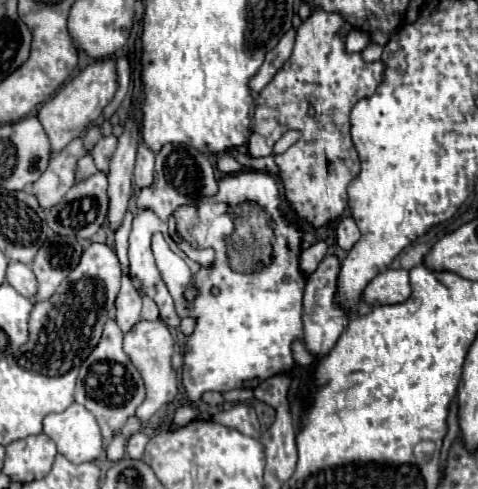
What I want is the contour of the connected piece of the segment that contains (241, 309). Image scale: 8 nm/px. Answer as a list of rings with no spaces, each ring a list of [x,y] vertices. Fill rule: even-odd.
[[[243,170],[239,174],[225,174],[219,178],[217,182],[219,190],[215,194],[217,202],[227,202],[231,206],[239,206],[243,202],[253,202],[259,204],[261,208],[265,208],[271,218],[275,220],[275,242],[273,242],[273,262],[267,268],[261,268],[253,274],[237,274],[233,272],[227,262],[225,262],[225,236],[233,232],[233,218],[231,216],[221,216],[211,224],[211,232],[215,232],[217,241],[217,250],[215,252],[215,260],[211,266],[203,266],[193,276],[187,268],[187,264],[183,262],[181,256],[177,256],[175,252],[169,250],[167,242],[163,240],[161,234],[153,236],[151,248],[153,248],[153,256],[155,256],[155,264],[159,268],[159,274],[169,290],[169,294],[175,300],[175,310],[179,314],[179,318],[195,318],[195,330],[193,334],[187,338],[185,344],[185,362],[183,362],[183,372],[181,372],[181,382],[187,390],[187,398],[197,402],[201,398],[203,392],[207,390],[217,390],[217,392],[225,392],[225,390],[235,390],[235,388],[257,388],[263,380],[289,372],[291,368],[295,368],[295,360],[293,360],[293,342],[303,340],[303,288],[307,284],[305,274],[299,270],[299,254],[301,254],[301,238],[303,238],[303,228],[295,222],[289,222],[289,218],[283,214],[283,204],[285,200],[279,196],[279,184],[277,180],[269,174],[269,172],[259,172],[259,170]],[[195,282],[195,286],[201,290],[201,294],[195,298],[193,306],[189,308],[187,302],[183,300],[183,290],[187,284]],[[213,286],[219,290],[219,294],[213,294]]]

